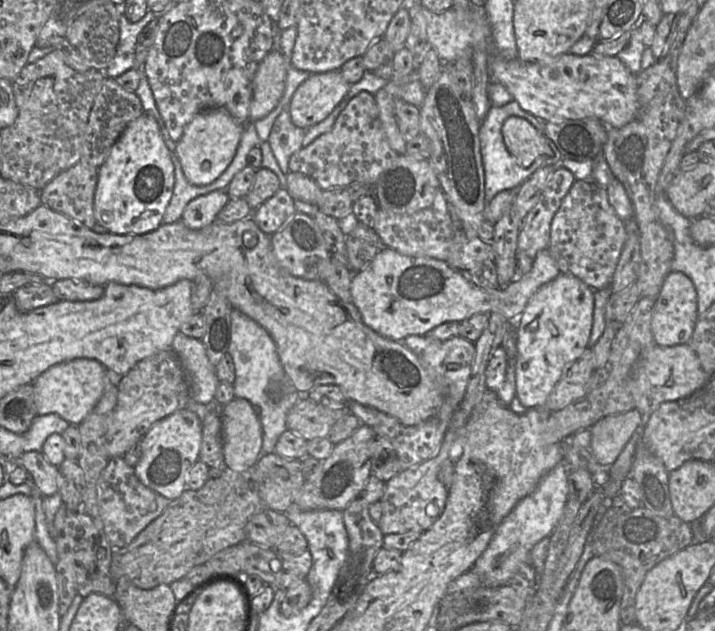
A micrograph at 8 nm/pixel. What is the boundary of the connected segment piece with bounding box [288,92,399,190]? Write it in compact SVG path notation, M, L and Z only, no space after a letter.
M360 92L354 96L336 118L332 129L318 136L309 145L295 152L289 160L290 172L302 173L314 180L323 190L346 188L348 185L359 182L375 187L381 175L398 158L388 142L379 117L379 110L374 94Z

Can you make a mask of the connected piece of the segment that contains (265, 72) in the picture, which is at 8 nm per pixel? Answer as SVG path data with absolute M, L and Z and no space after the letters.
M273 48L259 63L252 80L249 121L254 124L269 114L279 103L286 86L289 62Z

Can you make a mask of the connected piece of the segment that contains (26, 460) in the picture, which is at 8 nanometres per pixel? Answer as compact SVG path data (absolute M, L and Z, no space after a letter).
M29 451L12 459L29 472L38 495L45 497L58 493L61 487L59 468L51 464L41 451Z

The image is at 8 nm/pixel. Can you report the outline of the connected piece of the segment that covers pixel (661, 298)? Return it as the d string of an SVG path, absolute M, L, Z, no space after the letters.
M670 272L653 307L651 329L654 343L662 347L689 344L698 319L697 292L692 280L682 272Z

